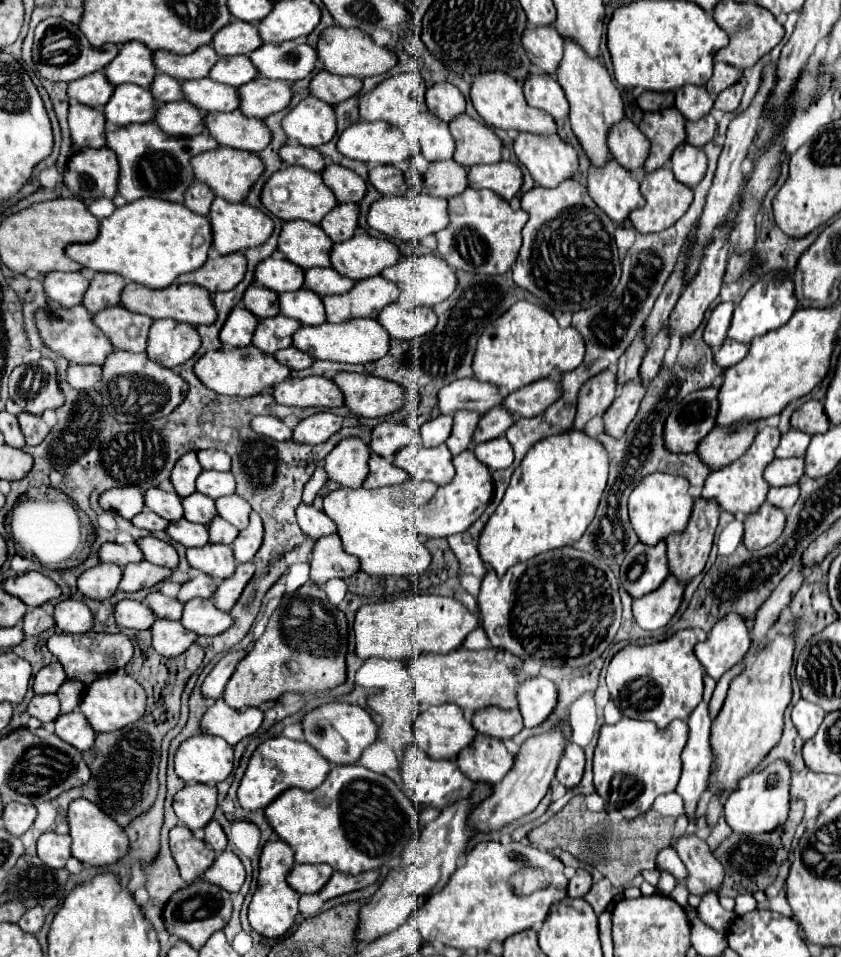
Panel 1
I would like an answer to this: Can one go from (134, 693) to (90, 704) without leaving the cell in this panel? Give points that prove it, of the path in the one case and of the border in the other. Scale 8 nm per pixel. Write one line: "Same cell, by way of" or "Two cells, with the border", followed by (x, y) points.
Same cell, by way of (131, 702)

